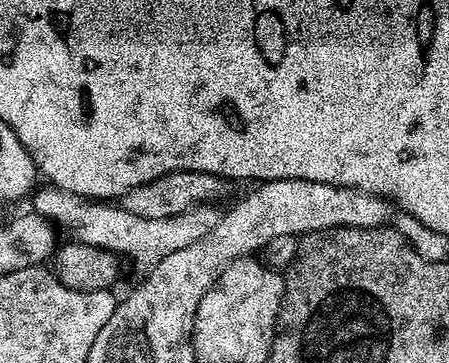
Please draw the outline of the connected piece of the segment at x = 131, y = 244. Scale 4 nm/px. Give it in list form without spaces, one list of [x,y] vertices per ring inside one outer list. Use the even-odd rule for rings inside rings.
[[[41,188],[32,196],[33,211],[39,216],[74,228],[73,239],[79,244],[91,244],[108,250],[119,258],[127,256],[138,264],[146,264],[145,266],[159,264],[164,258],[168,258],[168,254],[189,246],[190,243],[196,242],[196,238],[204,238],[204,234],[208,234],[208,230],[216,226],[220,215],[219,209],[214,209],[217,207],[199,206],[189,208],[184,214],[176,214],[172,218],[140,218],[136,214],[128,214],[128,210],[110,202],[95,202],[89,198],[74,196],[70,192]]]

